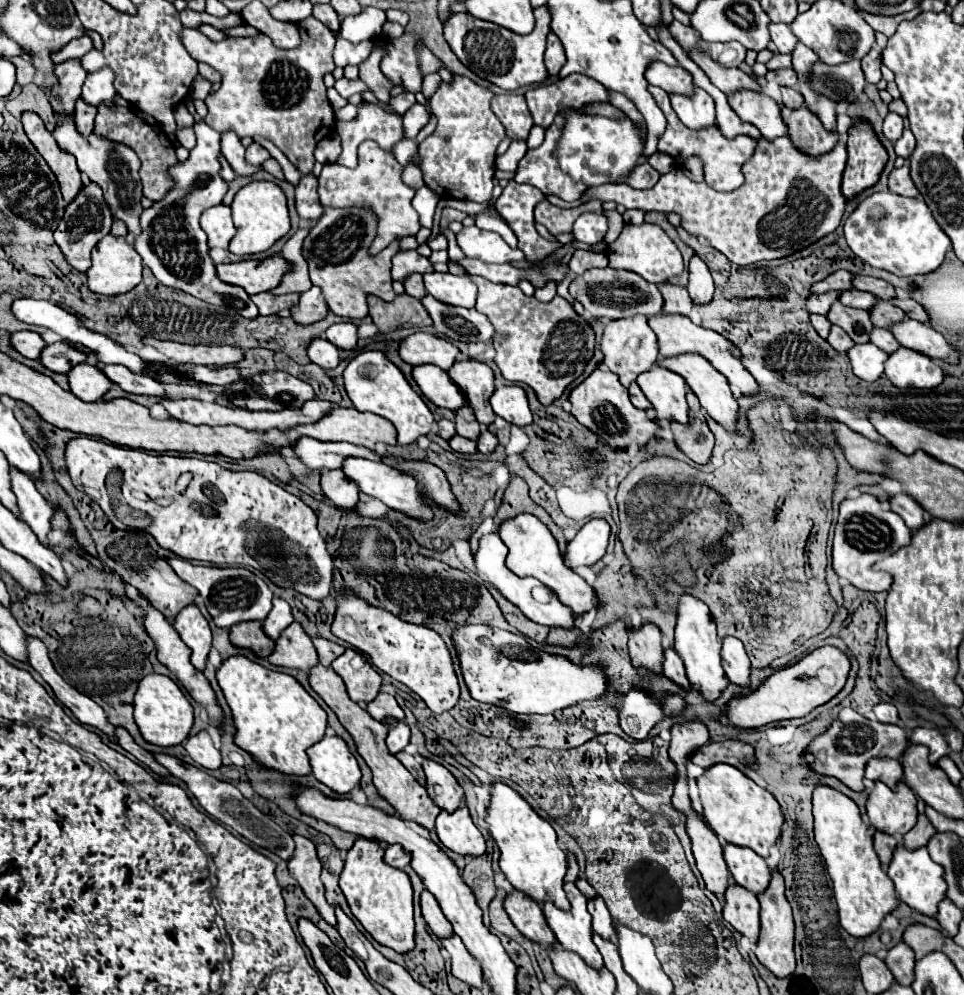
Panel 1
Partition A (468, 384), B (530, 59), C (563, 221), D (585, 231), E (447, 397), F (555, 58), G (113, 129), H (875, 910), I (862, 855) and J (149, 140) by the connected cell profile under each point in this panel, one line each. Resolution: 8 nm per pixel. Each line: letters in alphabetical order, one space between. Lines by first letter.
A
B
C
D
E
F
G J
H I

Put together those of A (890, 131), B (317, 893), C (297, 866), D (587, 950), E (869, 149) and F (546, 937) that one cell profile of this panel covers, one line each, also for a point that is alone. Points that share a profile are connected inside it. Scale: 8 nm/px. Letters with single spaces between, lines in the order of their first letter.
A
B C
D
E
F

